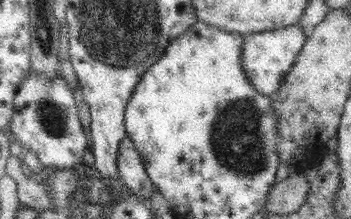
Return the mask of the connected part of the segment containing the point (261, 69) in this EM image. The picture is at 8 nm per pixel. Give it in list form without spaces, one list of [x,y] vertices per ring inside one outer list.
[[[293,24],[276,30],[242,34],[242,66],[250,84],[263,95],[275,93],[282,85],[283,78],[291,69],[307,36],[301,25]]]

